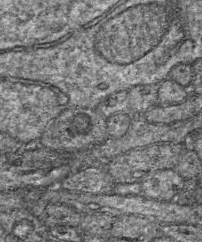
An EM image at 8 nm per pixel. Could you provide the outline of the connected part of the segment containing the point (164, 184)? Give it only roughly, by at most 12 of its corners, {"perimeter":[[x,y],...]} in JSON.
{"perimeter":[[164,169],[141,182],[141,194],[173,201],[186,180]]}

